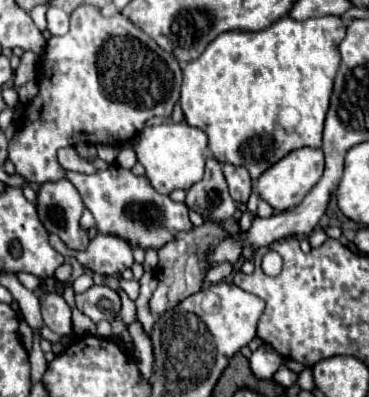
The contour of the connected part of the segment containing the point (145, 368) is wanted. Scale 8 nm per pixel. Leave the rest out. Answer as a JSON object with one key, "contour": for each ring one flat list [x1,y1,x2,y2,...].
{"contour":[[138,321,132,323,132,325,128,327,128,331,130,331,132,339,134,339,134,359,136,359,138,367,140,367,140,373,148,379,148,377,152,375,152,363,154,363,152,343,150,343,150,339,144,335,144,331,142,331,142,327,140,327]]}

